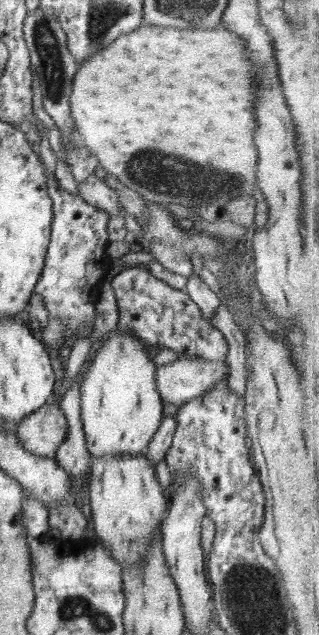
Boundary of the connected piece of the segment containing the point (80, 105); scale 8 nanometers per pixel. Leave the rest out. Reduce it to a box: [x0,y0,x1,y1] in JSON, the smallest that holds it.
[70,21,258,207]

